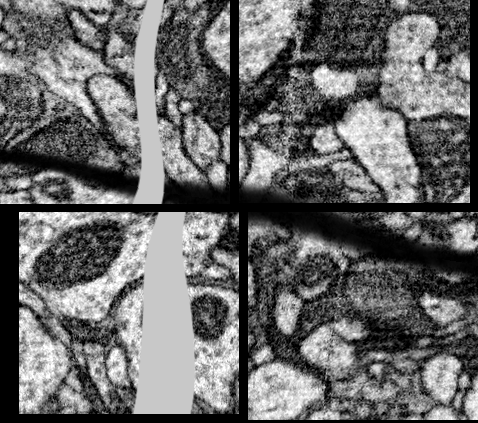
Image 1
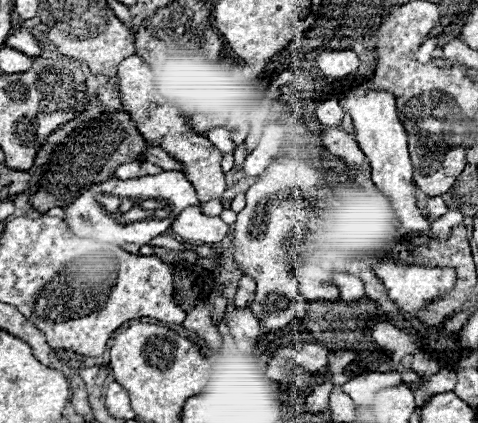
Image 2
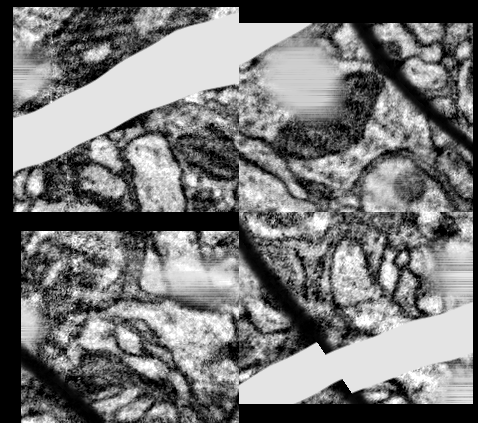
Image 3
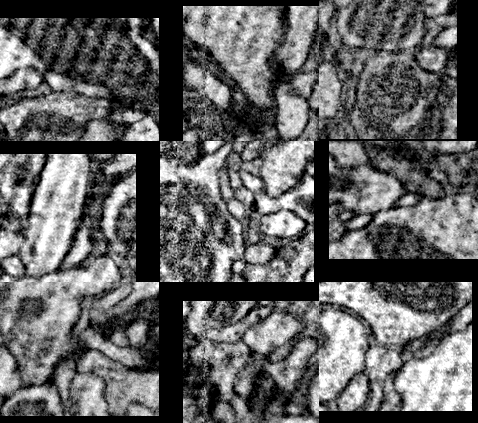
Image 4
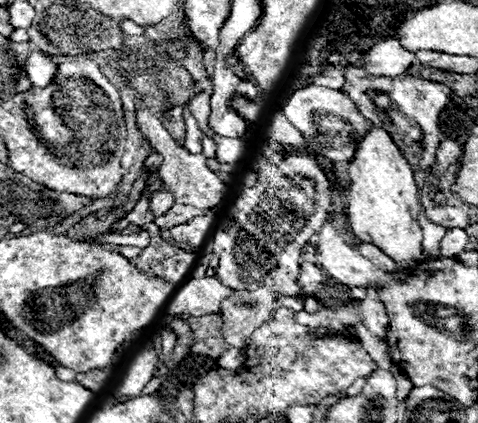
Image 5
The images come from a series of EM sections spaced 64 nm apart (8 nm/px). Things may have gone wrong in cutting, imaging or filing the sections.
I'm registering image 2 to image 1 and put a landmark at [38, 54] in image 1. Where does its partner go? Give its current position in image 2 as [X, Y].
[77, 37]

